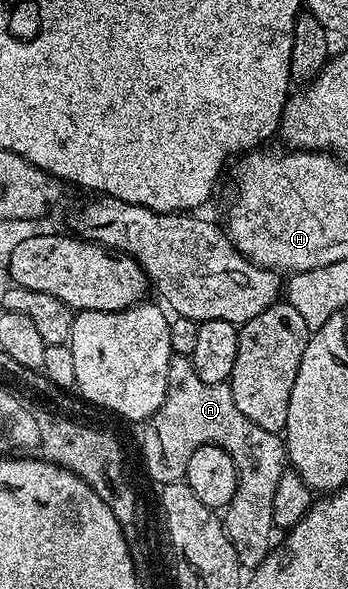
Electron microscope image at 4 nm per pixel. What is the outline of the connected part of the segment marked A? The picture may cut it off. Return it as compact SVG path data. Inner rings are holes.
M173 355L166 374L166 398L147 421L146 428L149 436L144 444L144 460L157 485L171 484L183 477L188 471L190 454L194 454L198 446L213 444L234 458L238 486L234 498L222 512L224 533L234 546L234 554L238 554L241 569L258 567L274 547L274 490L286 470L283 439L277 433L262 430L262 426L250 422L250 418L238 410L231 383L202 382L190 356Z

